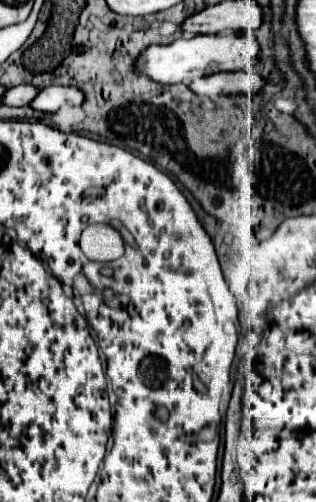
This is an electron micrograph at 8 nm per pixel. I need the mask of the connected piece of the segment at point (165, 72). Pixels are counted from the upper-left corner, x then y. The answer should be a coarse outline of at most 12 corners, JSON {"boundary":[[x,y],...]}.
{"boundary":[[253,34],[151,44],[135,72],[157,84],[253,70]]}

